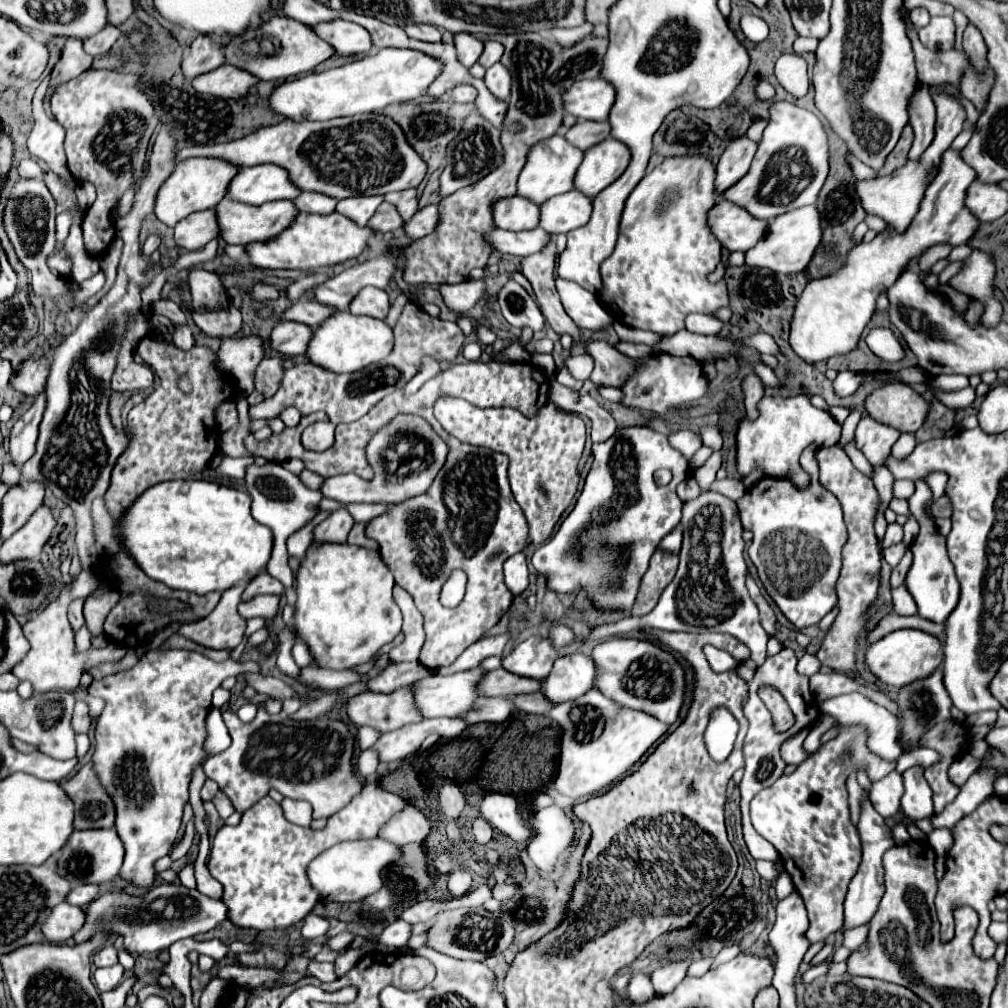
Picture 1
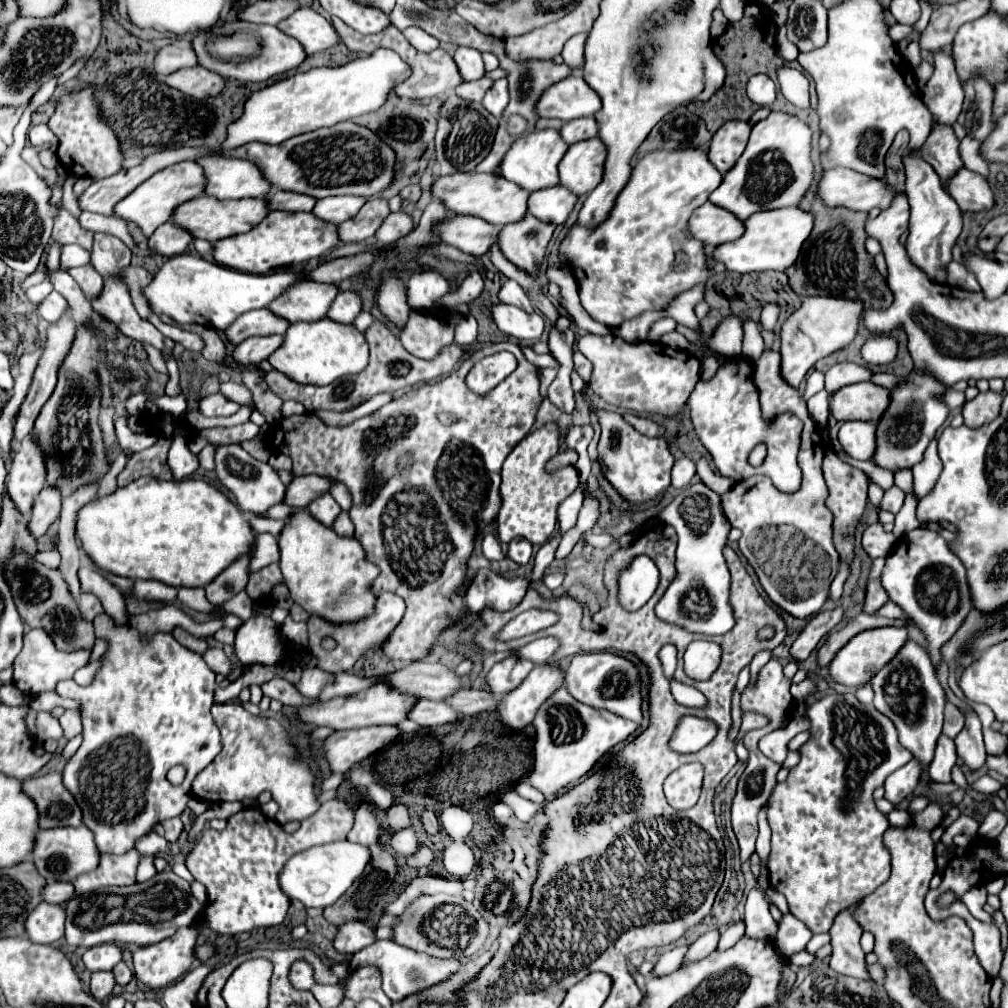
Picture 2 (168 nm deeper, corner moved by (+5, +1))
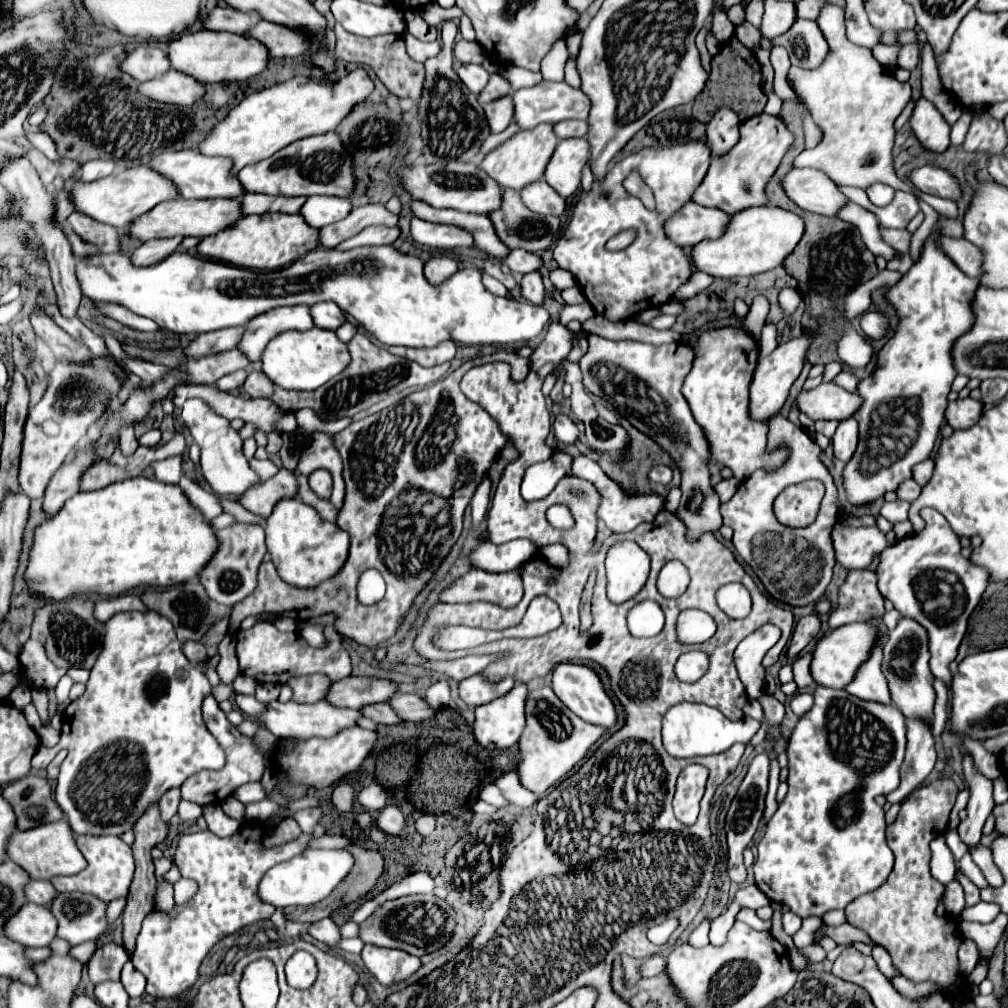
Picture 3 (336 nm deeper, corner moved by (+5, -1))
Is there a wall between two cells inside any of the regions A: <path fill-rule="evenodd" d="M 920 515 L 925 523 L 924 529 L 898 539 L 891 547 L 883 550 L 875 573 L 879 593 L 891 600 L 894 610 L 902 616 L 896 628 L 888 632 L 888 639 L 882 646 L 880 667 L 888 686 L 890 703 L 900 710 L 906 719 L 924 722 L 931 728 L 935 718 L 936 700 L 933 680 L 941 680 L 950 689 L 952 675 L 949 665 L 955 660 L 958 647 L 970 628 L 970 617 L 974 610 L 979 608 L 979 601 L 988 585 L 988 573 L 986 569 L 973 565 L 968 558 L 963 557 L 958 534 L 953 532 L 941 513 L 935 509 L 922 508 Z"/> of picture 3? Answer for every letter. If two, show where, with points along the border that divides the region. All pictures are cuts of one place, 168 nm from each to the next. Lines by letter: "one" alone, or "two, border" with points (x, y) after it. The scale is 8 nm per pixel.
A: two, border (902, 617), (912, 618), (924, 628), (927, 635), (929, 654), (927, 663), (935, 678)

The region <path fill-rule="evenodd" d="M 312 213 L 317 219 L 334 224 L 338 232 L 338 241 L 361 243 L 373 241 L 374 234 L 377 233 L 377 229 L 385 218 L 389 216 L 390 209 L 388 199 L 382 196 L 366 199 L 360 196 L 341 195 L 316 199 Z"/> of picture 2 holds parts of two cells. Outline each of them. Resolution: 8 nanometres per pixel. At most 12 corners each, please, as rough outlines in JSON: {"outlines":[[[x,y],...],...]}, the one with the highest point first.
{"outlines":[[[350,195],[316,199],[317,219],[338,224],[353,219],[366,198]],[[367,199],[338,224],[338,241],[371,242],[389,216],[388,199]]]}

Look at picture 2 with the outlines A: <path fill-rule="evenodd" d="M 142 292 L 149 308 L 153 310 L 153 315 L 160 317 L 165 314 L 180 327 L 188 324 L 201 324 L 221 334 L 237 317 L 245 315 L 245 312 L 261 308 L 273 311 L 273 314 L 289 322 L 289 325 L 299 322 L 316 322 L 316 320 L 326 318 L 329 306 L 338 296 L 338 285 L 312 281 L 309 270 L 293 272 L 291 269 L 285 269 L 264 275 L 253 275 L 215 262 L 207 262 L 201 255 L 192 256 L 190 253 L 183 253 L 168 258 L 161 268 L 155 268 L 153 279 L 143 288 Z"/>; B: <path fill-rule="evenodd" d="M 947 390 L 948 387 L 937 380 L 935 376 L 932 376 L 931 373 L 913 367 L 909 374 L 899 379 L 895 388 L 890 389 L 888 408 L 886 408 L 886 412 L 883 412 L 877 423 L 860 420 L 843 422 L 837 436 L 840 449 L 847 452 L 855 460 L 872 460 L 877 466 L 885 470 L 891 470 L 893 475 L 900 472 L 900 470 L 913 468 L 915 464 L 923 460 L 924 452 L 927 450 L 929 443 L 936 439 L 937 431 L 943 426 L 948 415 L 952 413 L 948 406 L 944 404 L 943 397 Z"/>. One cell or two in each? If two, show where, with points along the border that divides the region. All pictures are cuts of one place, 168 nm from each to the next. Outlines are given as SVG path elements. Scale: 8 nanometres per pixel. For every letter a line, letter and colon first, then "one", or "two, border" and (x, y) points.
A: two, border (310, 280), (294, 283), (266, 307)
B: two, border (876, 423), (874, 434), (875, 446), (872, 459)

